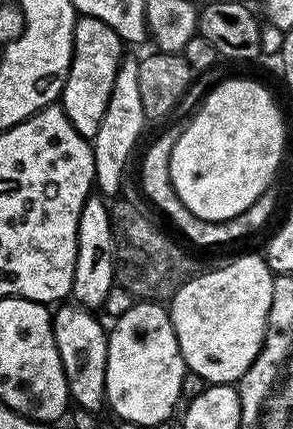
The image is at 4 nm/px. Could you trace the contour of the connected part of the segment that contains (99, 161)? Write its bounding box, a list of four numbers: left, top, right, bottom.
[92,57,146,196]

